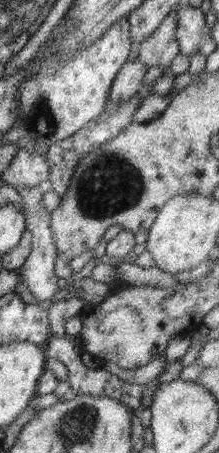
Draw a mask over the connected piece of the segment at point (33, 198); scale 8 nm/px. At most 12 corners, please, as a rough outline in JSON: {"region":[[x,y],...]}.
{"region":[[38,187],[17,190],[31,254],[19,274],[31,301],[55,302],[58,256]]}

